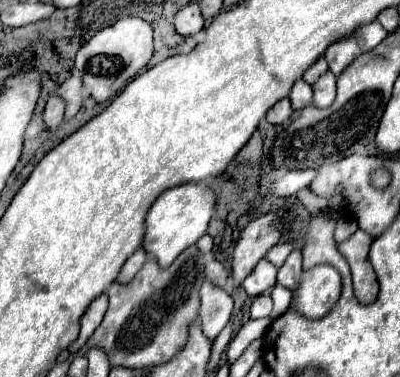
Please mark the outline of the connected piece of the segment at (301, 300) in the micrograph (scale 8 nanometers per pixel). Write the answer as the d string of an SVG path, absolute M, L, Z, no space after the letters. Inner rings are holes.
M294 249L278 271L278 283L294 293L294 307L308 319L324 317L340 295L340 273L334 267L302 271L302 253Z

